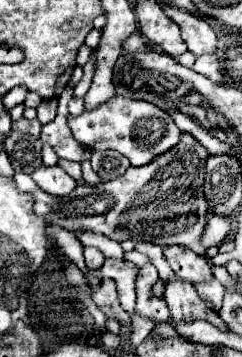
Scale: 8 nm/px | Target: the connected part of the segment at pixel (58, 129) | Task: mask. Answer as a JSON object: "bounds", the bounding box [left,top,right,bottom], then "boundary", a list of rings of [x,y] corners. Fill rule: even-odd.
{"bounds":[41,86,91,164],"boundary":[[[67,86],[63,90],[63,94],[59,96],[59,106],[57,106],[55,120],[49,122],[49,124],[45,124],[43,130],[41,130],[41,142],[51,144],[59,158],[81,164],[81,162],[89,160],[91,148],[81,146],[73,138],[73,134],[71,134],[71,130],[67,126],[67,104],[69,104],[71,96],[73,96],[73,88]]]}

